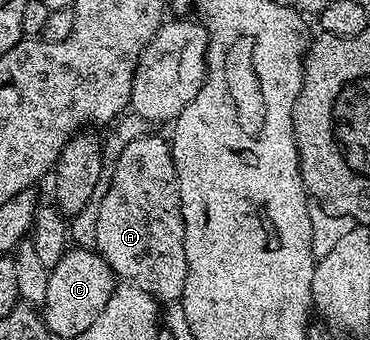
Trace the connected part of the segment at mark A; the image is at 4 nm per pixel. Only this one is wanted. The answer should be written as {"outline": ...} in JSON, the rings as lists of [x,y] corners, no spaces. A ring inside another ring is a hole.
{"outline":[[[156,134],[135,139],[123,150],[110,175],[112,181],[98,213],[95,251],[124,284],[146,290],[158,302],[179,301],[188,263],[171,143]]]}

